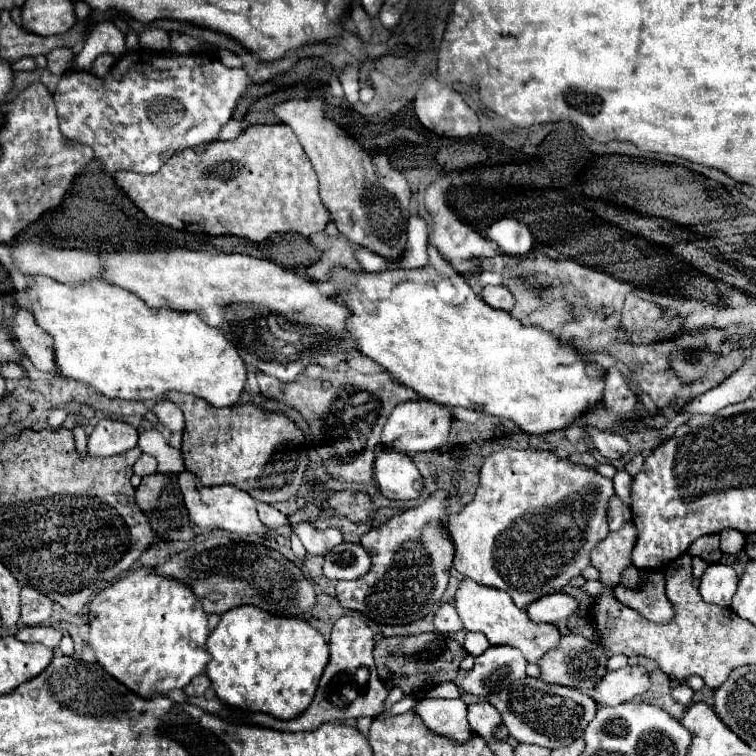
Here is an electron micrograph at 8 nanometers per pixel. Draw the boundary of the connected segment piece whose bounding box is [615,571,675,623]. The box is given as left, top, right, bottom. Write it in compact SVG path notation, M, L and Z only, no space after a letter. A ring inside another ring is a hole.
M645 571L643 577L645 579L639 589L635 589L635 587L627 589L625 585L619 585L615 589L617 599L627 607L637 609L649 621L669 623L669 619L673 619L675 611L673 611L673 605L665 597L665 573L663 571Z

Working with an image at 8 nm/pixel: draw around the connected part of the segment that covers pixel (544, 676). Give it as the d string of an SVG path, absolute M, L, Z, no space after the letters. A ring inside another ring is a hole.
M567 633L561 637L561 643L555 651L549 651L547 655L543 655L537 665L541 669L539 679L551 685L563 685L563 687L575 687L581 691L593 691L595 683L599 683L599 679L607 673L607 655L603 651L603 647L599 647L597 643L593 643L591 639L585 639L581 635L575 633Z

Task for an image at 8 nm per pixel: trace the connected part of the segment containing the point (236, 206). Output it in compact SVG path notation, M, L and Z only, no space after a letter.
M251 125L235 141L219 141L207 147L193 147L177 153L153 175L117 171L115 183L149 219L211 237L237 235L247 237L253 243L263 243L275 233L301 233L311 237L313 233L325 231L329 221L329 211L319 199L315 169L295 139L295 133L287 125Z

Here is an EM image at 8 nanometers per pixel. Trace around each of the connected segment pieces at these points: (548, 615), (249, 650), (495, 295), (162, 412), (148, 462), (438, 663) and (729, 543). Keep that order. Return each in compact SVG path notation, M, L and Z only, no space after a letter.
M551 593L527 605L525 611L533 623L557 623L575 611L575 599L565 593Z
M235 607L221 615L205 649L211 661L205 669L219 701L247 713L269 713L293 719L313 701L317 683L329 663L329 645L303 619L279 619L259 607Z
M487 285L481 291L483 301L493 307L493 309L503 309L503 311L511 311L513 307L513 299L511 293L505 287L495 287L495 285Z
M161 401L161 403L155 405L153 413L159 417L159 423L163 427L167 427L171 433L183 431L183 413L181 413L181 409L175 403Z
M143 453L143 455L137 459L133 471L135 471L137 475L153 475L153 473L157 471L157 459L155 459L153 455Z
M421 633L409 637L385 637L375 645L373 655L381 681L403 689L405 695L415 695L427 683L437 685L453 681L453 665L459 665L467 653L457 641L445 637L443 633Z
M723 531L721 533L721 551L729 553L729 555L737 555L739 551L743 551L747 543L747 535L741 531Z

